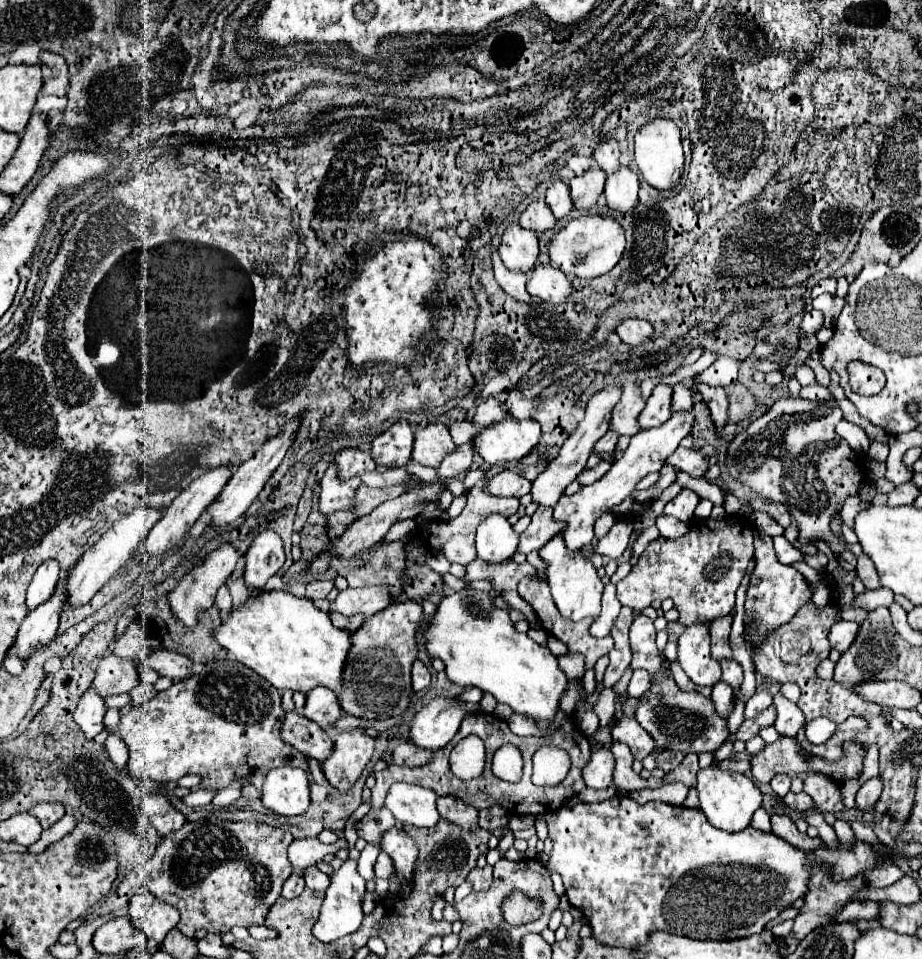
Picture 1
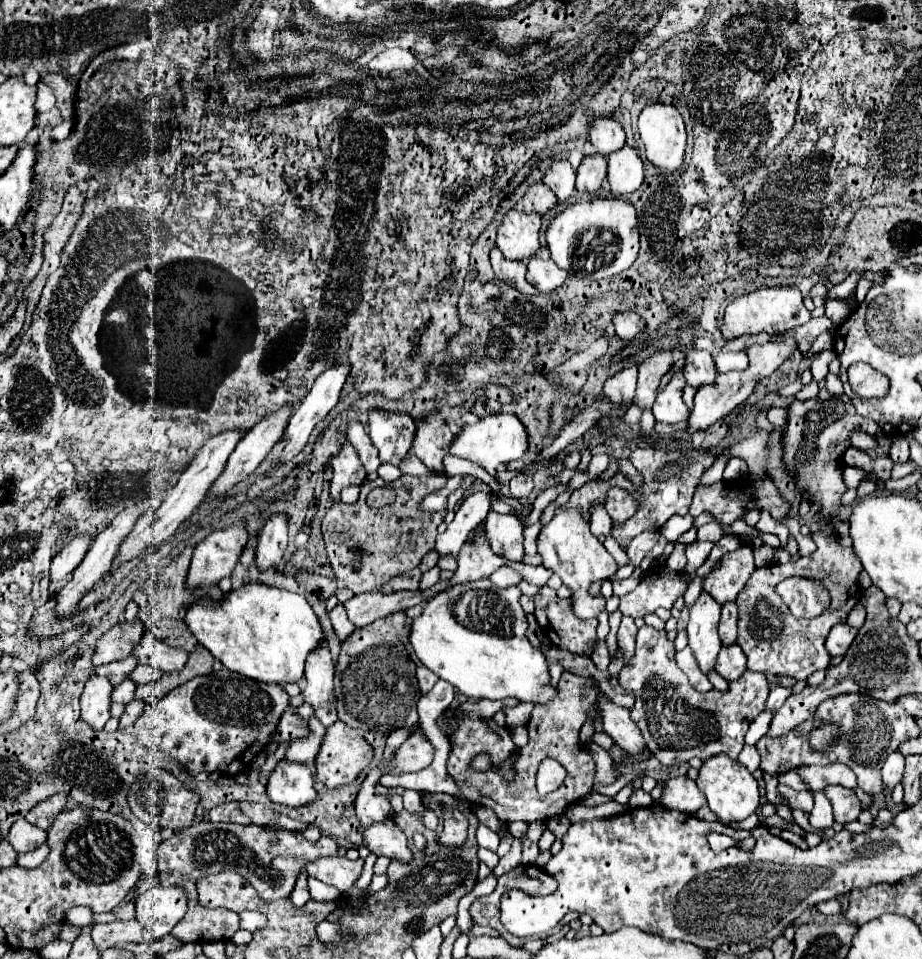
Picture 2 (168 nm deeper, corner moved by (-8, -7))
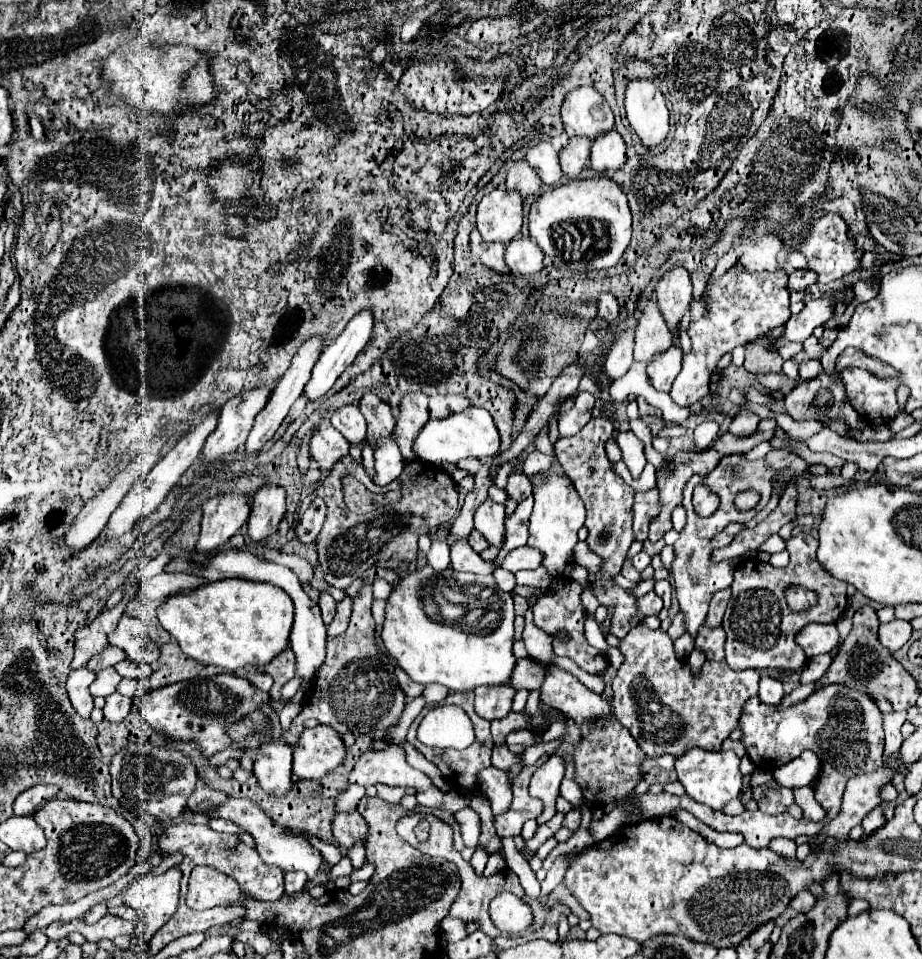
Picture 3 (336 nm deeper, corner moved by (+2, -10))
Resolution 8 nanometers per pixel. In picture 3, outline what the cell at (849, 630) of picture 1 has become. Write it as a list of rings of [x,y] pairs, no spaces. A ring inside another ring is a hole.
[[[812,623],[812,625],[806,625],[796,635],[796,643],[802,645],[808,657],[814,657],[814,655],[830,653],[832,649],[836,649],[840,645],[840,637],[838,637],[836,625]]]

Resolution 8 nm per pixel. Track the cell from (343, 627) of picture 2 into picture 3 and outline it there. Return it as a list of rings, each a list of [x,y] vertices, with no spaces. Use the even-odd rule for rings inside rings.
[[[322,593],[320,595],[320,609],[322,609],[324,625],[328,627],[332,623],[332,619],[334,619],[334,613],[336,613],[336,601],[328,593]]]

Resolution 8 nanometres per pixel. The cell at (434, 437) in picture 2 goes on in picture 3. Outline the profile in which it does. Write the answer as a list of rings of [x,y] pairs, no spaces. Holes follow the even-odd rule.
[[[410,393],[400,403],[400,417],[396,423],[396,443],[400,447],[400,453],[406,461],[418,459],[412,441],[416,439],[416,433],[428,423],[430,411],[428,411],[428,397],[424,393]]]

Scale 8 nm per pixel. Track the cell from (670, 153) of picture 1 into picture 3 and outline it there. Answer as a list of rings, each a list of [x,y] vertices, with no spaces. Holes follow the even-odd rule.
[[[630,81],[626,85],[626,115],[644,147],[660,147],[668,137],[668,107],[652,81]]]

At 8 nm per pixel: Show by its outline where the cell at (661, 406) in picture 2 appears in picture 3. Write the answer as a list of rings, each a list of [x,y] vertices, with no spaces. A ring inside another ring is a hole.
[[[670,347],[666,353],[658,355],[648,365],[648,377],[656,391],[668,391],[672,387],[672,381],[680,373],[680,361],[682,361],[682,349]]]

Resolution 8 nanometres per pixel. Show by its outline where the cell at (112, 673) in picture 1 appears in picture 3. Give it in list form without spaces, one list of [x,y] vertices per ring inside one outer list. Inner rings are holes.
[[[108,647],[104,649],[100,655],[92,657],[88,663],[86,663],[86,669],[94,671],[94,673],[100,673],[100,669],[108,669],[108,667],[114,667],[116,663],[124,661],[126,659],[126,653],[122,649],[116,649],[116,647]]]

